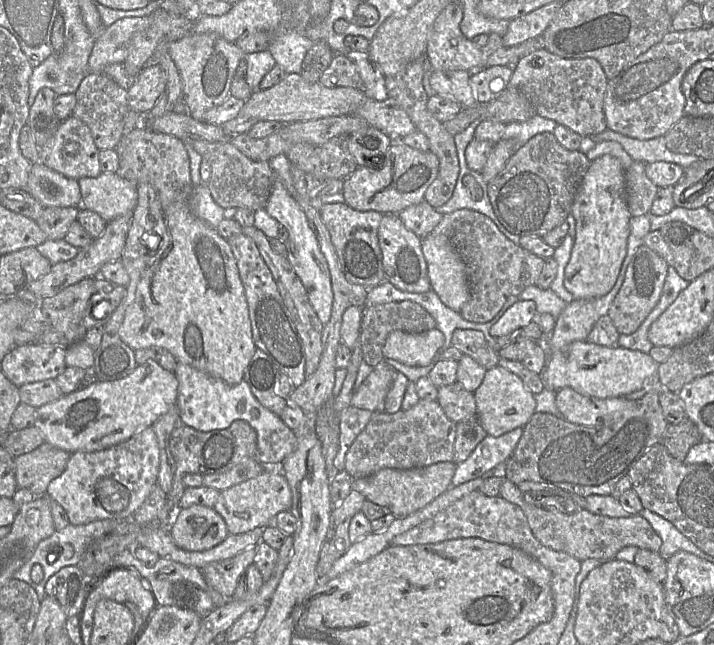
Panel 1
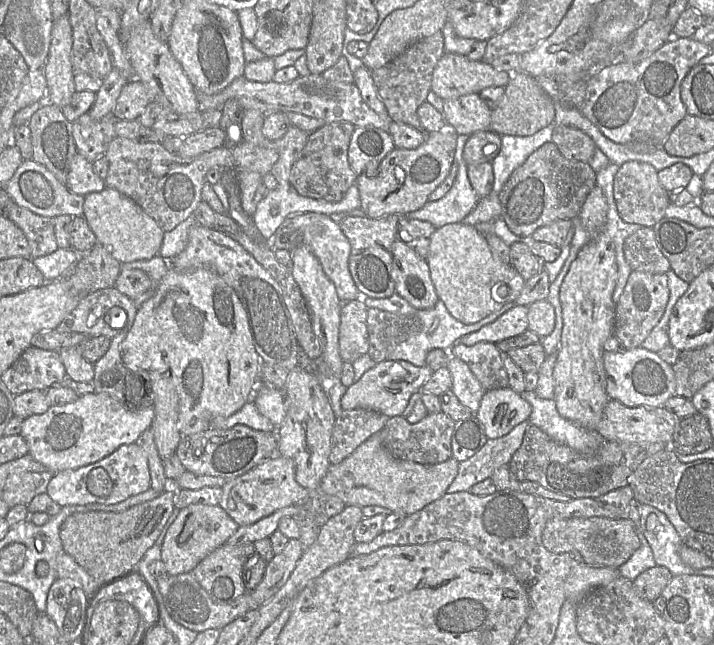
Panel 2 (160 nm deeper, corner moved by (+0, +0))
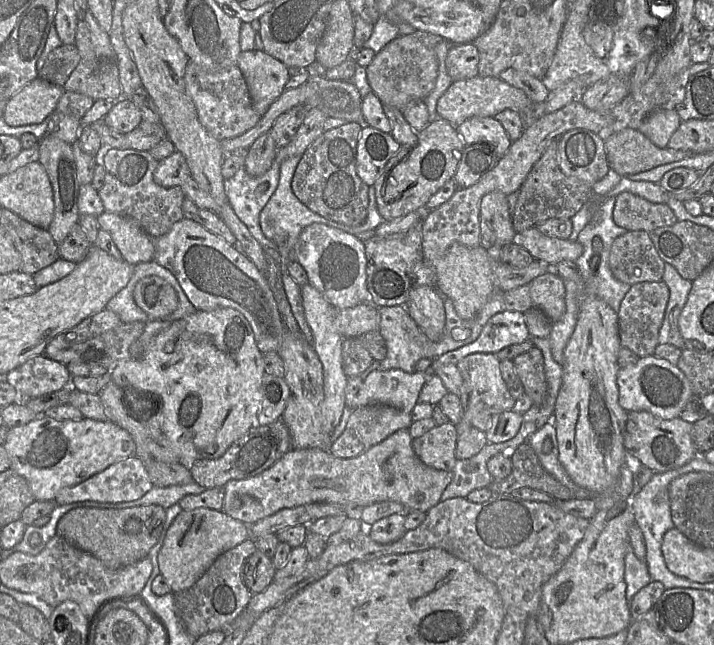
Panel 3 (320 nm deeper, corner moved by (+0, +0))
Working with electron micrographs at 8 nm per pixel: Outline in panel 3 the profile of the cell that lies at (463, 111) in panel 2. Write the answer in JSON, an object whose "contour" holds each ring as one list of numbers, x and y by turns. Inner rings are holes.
{"contour":[[471,117,458,125,456,131,465,145,486,143,498,158,507,152,512,143,495,117]]}

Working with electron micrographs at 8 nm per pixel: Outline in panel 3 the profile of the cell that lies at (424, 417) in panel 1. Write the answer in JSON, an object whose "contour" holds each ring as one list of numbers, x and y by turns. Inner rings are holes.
{"contour":[[448,422,436,425,420,437,412,439,412,448,427,466,453,472,456,441,456,426]]}

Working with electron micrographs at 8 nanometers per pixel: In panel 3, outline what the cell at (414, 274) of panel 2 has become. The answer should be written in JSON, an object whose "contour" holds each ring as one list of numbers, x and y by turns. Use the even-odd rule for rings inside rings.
{"contour":[[412,286,405,308,420,330,433,342,439,341,445,328,444,296,434,286]]}

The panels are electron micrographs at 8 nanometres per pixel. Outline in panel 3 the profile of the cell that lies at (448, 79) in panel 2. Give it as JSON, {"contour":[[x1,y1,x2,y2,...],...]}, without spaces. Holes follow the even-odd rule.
{"contour":[[477,75,473,78,452,82,438,99,436,112,438,117,457,127,471,117,494,117,505,109,520,113,531,104,533,103,522,90,511,86,499,77,481,77]]}

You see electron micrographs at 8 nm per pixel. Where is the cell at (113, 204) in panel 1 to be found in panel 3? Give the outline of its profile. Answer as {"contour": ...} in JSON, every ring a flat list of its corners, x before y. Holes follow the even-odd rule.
{"contour":[[104,211,97,217,98,225,107,231,124,260,132,265,150,262,155,257,155,242,132,218]]}

